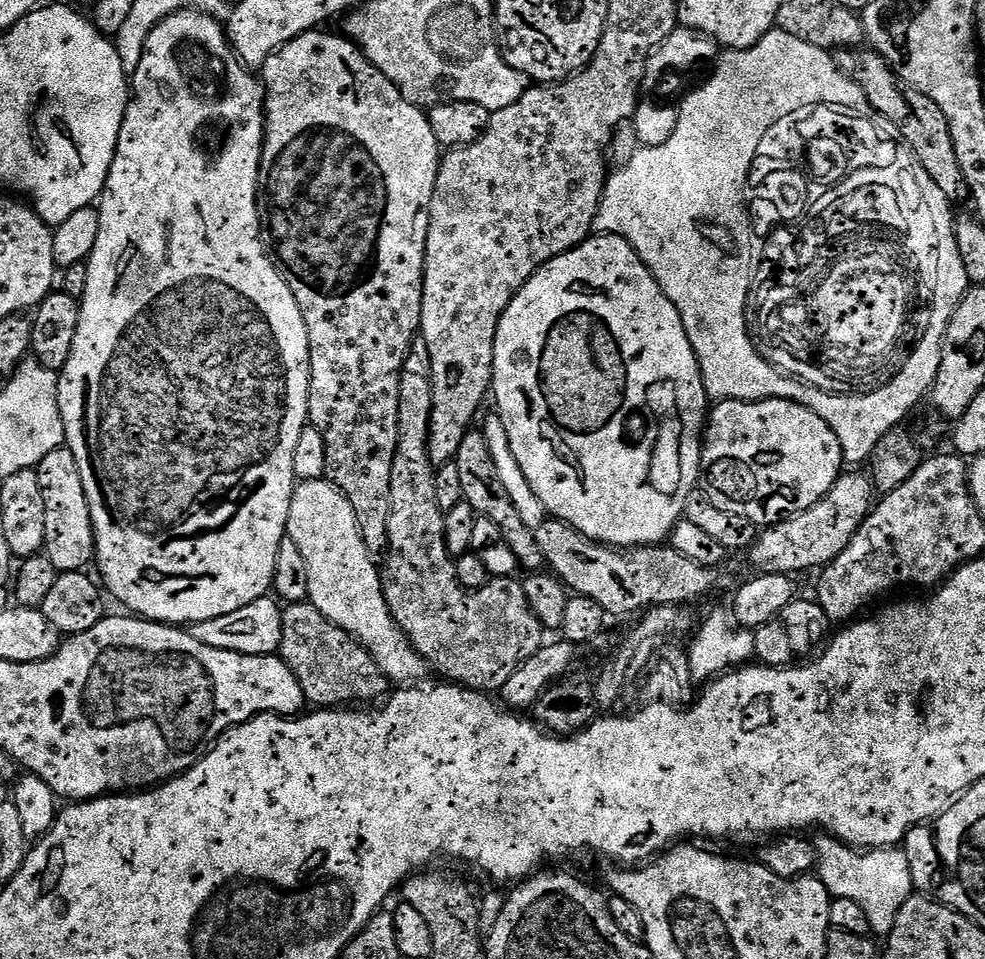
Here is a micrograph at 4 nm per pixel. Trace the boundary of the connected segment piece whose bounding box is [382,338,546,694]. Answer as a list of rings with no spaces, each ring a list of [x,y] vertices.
[[[422,338],[413,340],[410,350],[404,359],[404,365],[400,371],[400,385],[398,386],[398,446],[394,454],[394,466],[390,470],[390,522],[388,523],[388,546],[386,555],[382,560],[382,579],[384,581],[384,597],[388,603],[390,614],[394,622],[406,634],[406,638],[412,644],[412,648],[429,665],[432,664],[441,672],[445,681],[459,684],[465,688],[474,688],[485,694],[495,693],[513,677],[518,668],[528,659],[538,654],[541,647],[546,644],[546,629],[541,626],[540,620],[530,610],[530,602],[524,593],[523,583],[519,579],[511,576],[497,576],[489,579],[485,588],[473,588],[471,590],[463,588],[458,582],[456,573],[456,562],[448,552],[446,538],[444,537],[444,514],[438,506],[438,496],[436,494],[436,473],[434,466],[428,460],[428,430],[430,428],[430,410],[432,409],[432,367],[430,366],[430,350],[426,350],[426,342]]]

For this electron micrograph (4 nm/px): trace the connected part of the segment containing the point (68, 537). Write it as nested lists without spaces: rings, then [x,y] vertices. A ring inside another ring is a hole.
[[[67,446],[50,450],[46,458],[35,468],[38,486],[42,486],[42,499],[46,501],[46,538],[43,555],[54,562],[57,573],[83,572],[93,563],[96,555],[96,539],[90,518],[90,506],[86,502],[86,490],[82,490],[82,474],[78,474],[78,462]]]

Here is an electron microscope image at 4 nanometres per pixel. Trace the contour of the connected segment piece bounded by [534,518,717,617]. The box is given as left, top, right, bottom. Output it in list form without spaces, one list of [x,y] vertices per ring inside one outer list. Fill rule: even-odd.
[[[555,518],[544,519],[534,531],[545,565],[564,587],[577,596],[594,598],[609,617],[665,606],[688,606],[716,584],[717,573],[713,569],[678,554],[670,546],[614,548],[586,538],[574,526]]]

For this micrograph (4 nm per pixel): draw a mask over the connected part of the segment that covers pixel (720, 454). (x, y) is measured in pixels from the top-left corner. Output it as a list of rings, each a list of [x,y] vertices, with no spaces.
[[[721,400],[711,409],[706,420],[706,431],[702,437],[702,447],[700,449],[700,475],[702,477],[702,491],[704,495],[718,506],[718,510],[730,510],[730,514],[738,514],[742,518],[750,518],[757,526],[771,526],[777,524],[779,520],[789,516],[797,516],[799,512],[810,510],[827,492],[834,486],[834,482],[842,474],[845,467],[842,446],[838,446],[838,434],[814,414],[814,410],[806,410],[798,402],[789,400]]]

